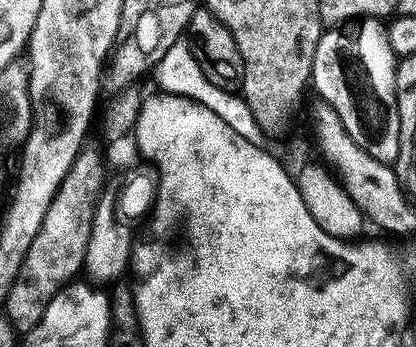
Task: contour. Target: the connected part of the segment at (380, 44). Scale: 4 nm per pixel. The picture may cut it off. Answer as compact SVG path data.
M367 17L345 27L325 30L316 47L312 89L340 115L344 131L372 159L393 163L400 151L398 92L394 86L396 55L390 46L387 26L379 18Z

